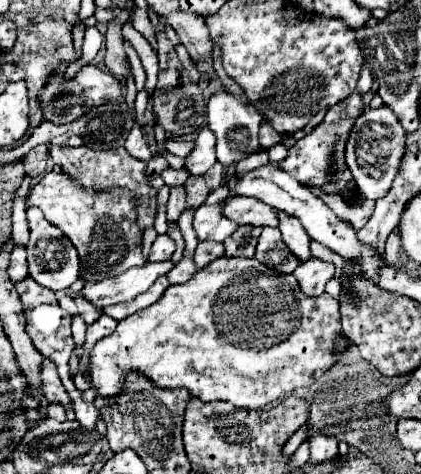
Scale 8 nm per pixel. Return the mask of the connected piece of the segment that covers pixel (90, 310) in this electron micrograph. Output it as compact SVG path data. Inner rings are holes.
M77 293L73 299L75 299L75 303L77 303L79 315L85 319L85 323L87 323L87 325L95 323L95 321L97 321L97 319L103 315L103 309L95 309L95 307L93 307L89 301L83 301L79 293Z

